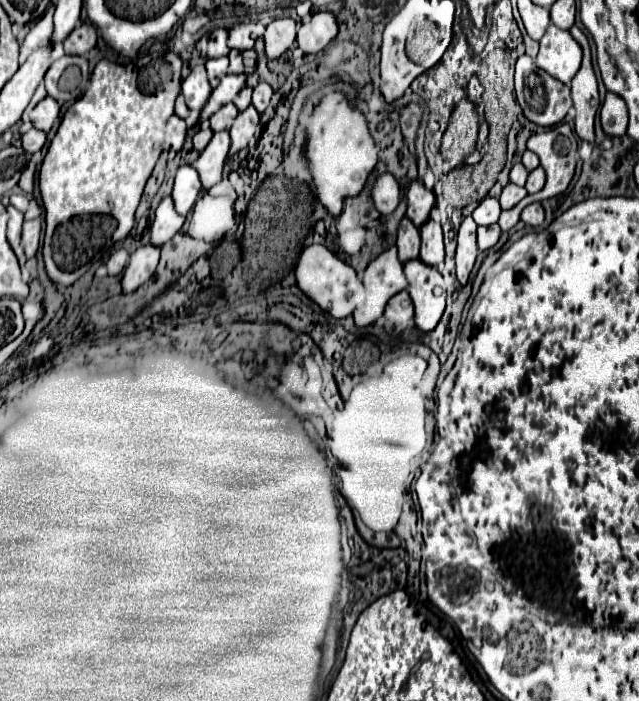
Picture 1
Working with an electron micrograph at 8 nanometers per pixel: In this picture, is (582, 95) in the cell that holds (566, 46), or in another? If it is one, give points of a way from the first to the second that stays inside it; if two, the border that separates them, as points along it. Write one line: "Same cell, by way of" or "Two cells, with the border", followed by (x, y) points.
Two cells, with the border (569, 30), (575, 41), (582, 47), (582, 65), (570, 84)

